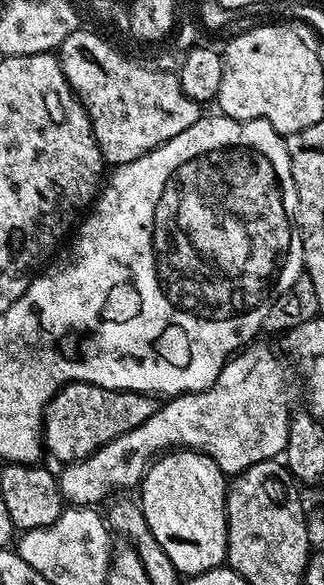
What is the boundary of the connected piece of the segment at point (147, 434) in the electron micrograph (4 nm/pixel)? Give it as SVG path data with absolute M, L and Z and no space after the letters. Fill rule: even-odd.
M245 346L233 355L204 391L171 396L161 402L154 417L142 421L138 429L114 437L114 441L102 445L102 449L90 457L67 464L61 470L64 472L58 475L65 504L91 507L100 502L103 504L116 493L111 491L119 487L139 488L154 457L173 449L203 451L228 477L239 475L250 469L250 465L283 456L290 418L288 395L284 392L284 371L270 348L256 346Z

